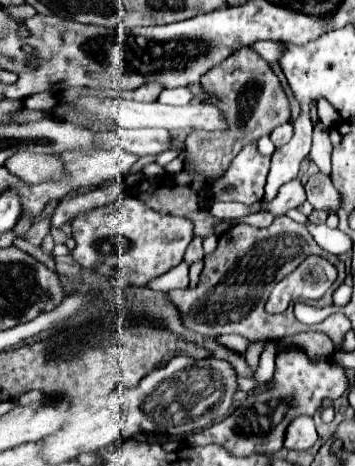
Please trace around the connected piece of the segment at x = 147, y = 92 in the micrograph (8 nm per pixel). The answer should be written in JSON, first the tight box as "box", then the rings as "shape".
{"box":[131,84,163,102],"shape":[[[143,84],[141,88],[131,92],[131,98],[139,100],[139,102],[153,102],[161,90],[163,90],[161,84]]]}

